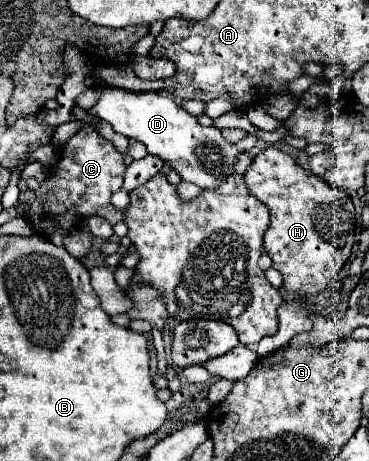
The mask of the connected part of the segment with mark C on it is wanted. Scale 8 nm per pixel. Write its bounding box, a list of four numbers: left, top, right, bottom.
[17,125,123,259]

